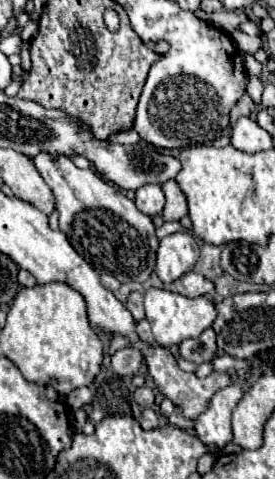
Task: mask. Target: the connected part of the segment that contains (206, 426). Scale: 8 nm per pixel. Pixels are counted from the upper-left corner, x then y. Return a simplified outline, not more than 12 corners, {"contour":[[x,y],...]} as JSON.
{"contour":[[219,389],[207,409],[193,419],[205,445],[231,441],[231,409],[243,391]]}

